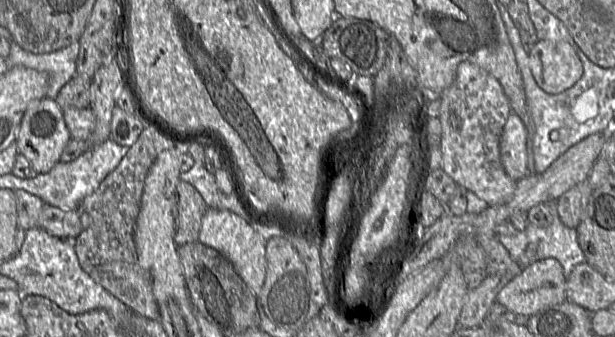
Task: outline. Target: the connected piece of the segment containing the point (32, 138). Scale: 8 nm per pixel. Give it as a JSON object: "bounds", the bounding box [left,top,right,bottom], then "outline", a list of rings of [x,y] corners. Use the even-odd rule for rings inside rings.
{"bounds":[16,97,71,173],"outline":[[[45,97],[27,109],[17,133],[16,144],[19,152],[38,173],[47,173],[60,161],[61,154],[71,139],[63,110],[55,99]]]}

